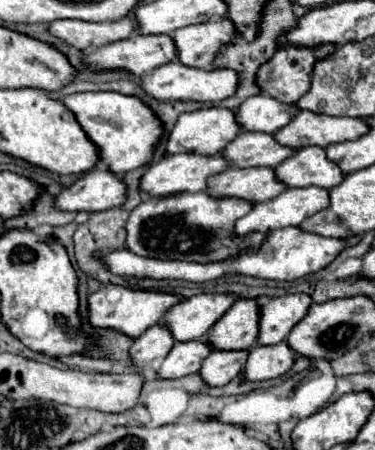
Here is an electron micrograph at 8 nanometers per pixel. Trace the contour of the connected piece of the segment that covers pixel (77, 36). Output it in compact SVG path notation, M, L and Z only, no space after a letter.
M122 18L114 22L84 22L84 20L54 20L48 24L48 32L62 42L84 50L98 48L106 42L116 42L130 38L136 32L136 22L132 18Z

